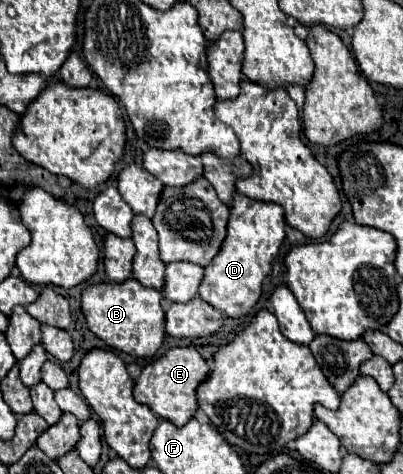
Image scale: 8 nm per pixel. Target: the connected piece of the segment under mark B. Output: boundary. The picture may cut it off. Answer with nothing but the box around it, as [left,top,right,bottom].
[82,280,164,358]

